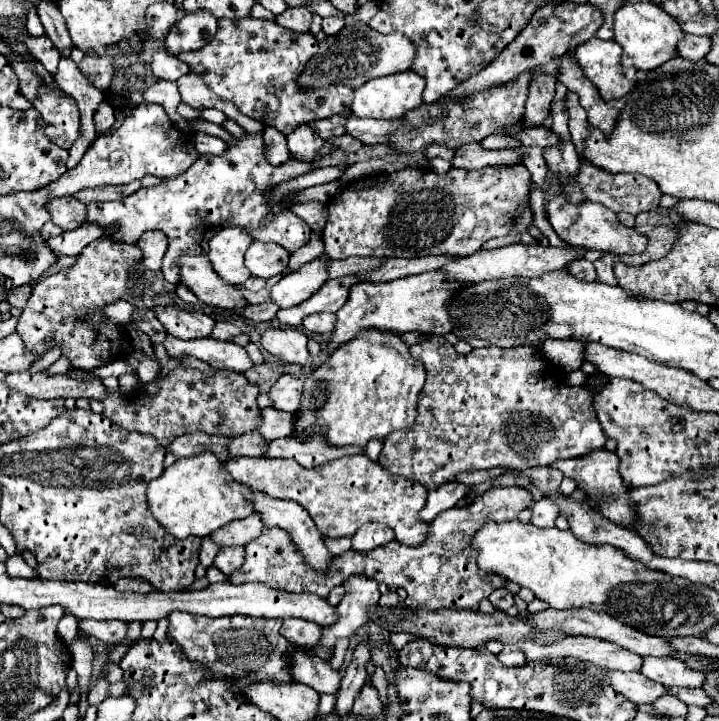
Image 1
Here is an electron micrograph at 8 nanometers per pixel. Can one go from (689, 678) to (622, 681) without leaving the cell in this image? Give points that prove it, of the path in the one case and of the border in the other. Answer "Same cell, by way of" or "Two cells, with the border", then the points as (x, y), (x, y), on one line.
Two cells, with the border (640, 671), (642, 674), (644, 674), (644, 676), (646, 676), (646, 678), (649, 678), (654, 682), (663, 684), (665, 685), (665, 687)

